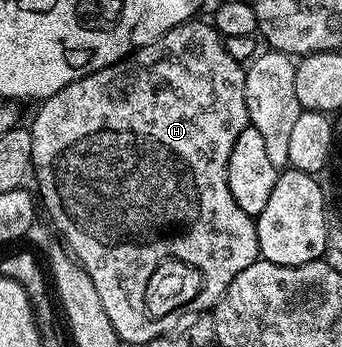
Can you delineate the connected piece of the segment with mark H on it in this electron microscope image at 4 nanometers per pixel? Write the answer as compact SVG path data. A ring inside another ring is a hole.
M193 18L187 24L179 24L176 28L170 29L165 36L160 36L152 44L136 49L131 56L113 64L111 68L103 68L83 76L81 80L70 82L37 107L40 109L37 110L32 124L30 123L32 172L34 180L36 176L37 186L40 187L39 203L43 211L44 208L48 211L57 233L64 229L64 220L68 220L68 216L72 216L72 220L76 220L80 228L88 228L88 224L104 228L108 220L116 220L116 224L121 224L120 216L124 216L124 227L136 224L136 220L140 220L140 224L152 224L152 232L148 232L147 239L155 237L164 240L168 248L176 248L176 258L181 265L199 270L208 284L211 280L216 280L216 284L225 284L227 288L230 282L234 282L234 278L238 278L238 274L242 274L242 270L246 270L246 266L261 259L255 219L251 215L248 217L247 210L232 197L232 188L228 185L228 164L233 163L233 142L238 138L238 134L242 134L244 129L249 127L249 122L244 89L246 68L224 49L223 43L225 44L225 41L211 23L203 24L200 18Z

